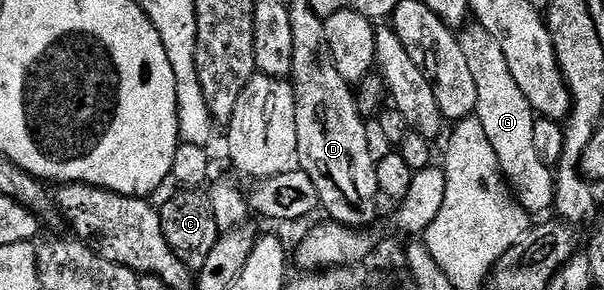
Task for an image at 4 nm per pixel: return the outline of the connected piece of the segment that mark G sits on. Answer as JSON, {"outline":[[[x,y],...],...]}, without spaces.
{"outline":[[[478,26],[466,28],[458,33],[459,45],[461,50],[465,50],[469,70],[473,70],[473,78],[477,82],[475,112],[481,126],[485,126],[485,138],[489,138],[497,154],[499,170],[524,210],[538,214],[546,208],[550,209],[555,202],[555,177],[547,161],[537,154],[537,146],[533,146],[533,126],[537,113],[529,106],[525,94],[521,94],[521,86],[513,82],[509,62],[505,62],[505,54],[501,54],[497,38],[493,38],[489,30]]]}

